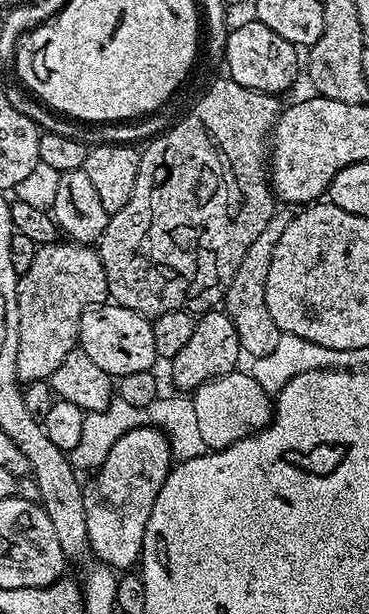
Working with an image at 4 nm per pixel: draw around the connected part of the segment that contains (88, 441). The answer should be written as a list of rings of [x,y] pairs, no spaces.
[[[115,397],[108,405],[106,411],[86,413],[83,417],[80,441],[68,453],[71,463],[74,464],[79,472],[93,472],[102,464],[104,457],[108,457],[112,445],[116,445],[116,441],[120,441],[120,437],[124,437],[124,433],[128,433],[137,427],[148,427],[154,424],[156,424],[158,430],[166,434],[166,439],[170,443],[170,450],[175,460],[181,461],[206,454],[208,448],[204,445],[204,437],[200,433],[196,420],[192,417],[186,417],[186,419],[162,419],[158,421],[159,409],[158,403],[148,405],[143,409],[136,405],[128,405]]]

